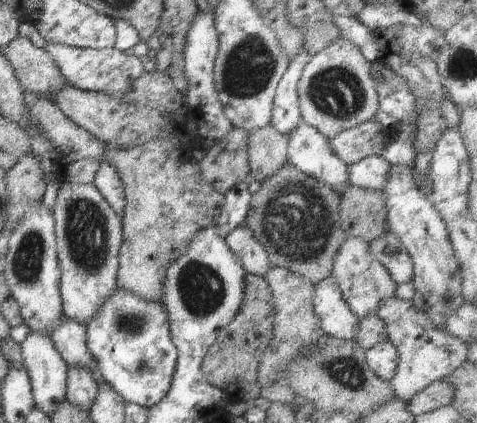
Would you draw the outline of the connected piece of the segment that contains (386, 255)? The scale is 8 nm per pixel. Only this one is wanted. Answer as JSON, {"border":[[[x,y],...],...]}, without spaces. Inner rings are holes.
{"border":[[[394,233],[384,234],[370,242],[369,248],[397,284],[408,284],[414,276],[414,266],[404,245]]]}

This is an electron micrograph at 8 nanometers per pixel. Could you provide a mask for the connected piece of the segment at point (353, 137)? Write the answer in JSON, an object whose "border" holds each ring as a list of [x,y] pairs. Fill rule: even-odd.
{"border":[[[376,120],[366,121],[350,130],[343,130],[332,140],[328,139],[330,150],[347,166],[360,162],[370,155],[381,155],[386,142],[393,136],[382,130]]]}

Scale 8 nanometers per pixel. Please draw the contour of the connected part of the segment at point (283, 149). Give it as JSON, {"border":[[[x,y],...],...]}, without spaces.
{"border":[[[268,125],[249,134],[248,158],[251,179],[263,181],[289,163],[287,136]]]}

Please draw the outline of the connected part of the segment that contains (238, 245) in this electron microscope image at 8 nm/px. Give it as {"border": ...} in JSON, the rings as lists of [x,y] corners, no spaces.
{"border":[[[249,227],[234,228],[230,234],[226,235],[225,241],[246,273],[265,277],[272,270],[269,254],[265,252],[265,247],[254,238]]]}

